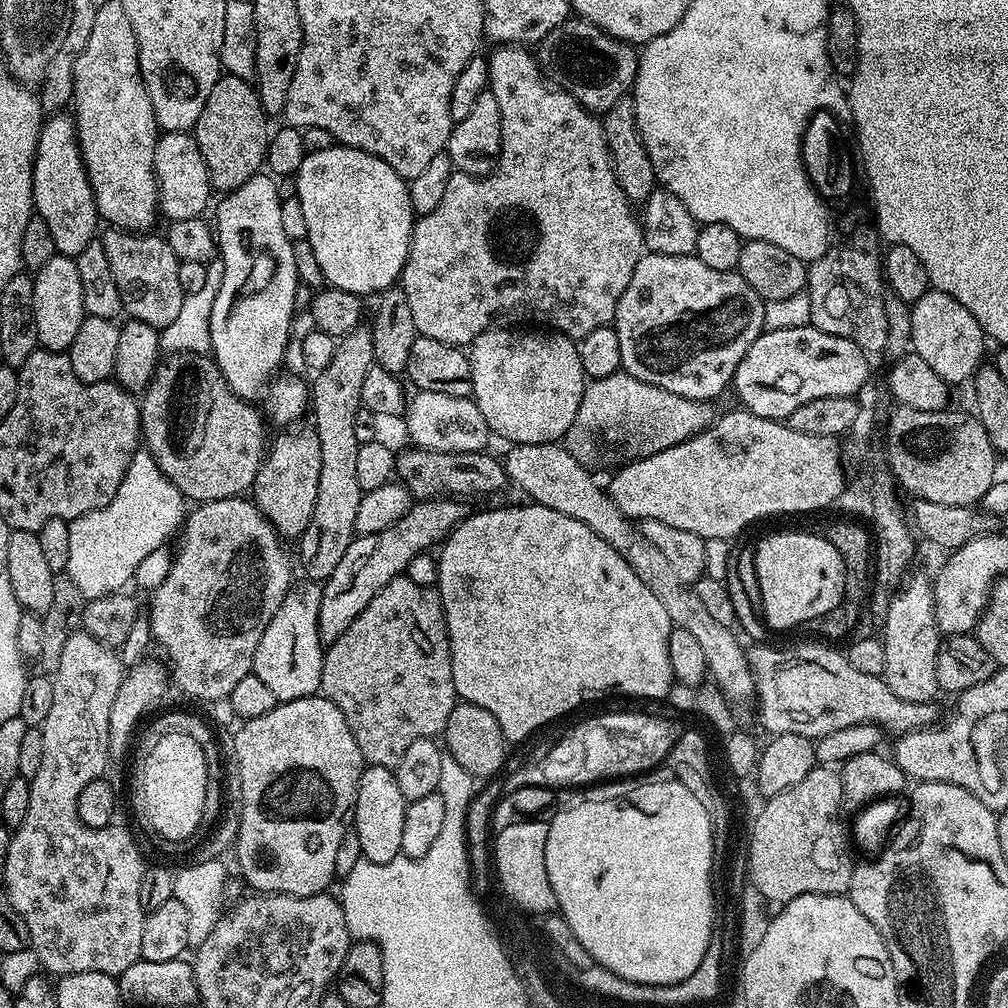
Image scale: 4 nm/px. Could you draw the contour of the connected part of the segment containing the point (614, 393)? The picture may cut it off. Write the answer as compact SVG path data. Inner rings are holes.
M623 370L606 378L589 379L584 386L582 406L578 406L576 421L572 424L570 451L581 464L591 465L592 455L596 452L596 439L605 432L616 440L624 440L628 436L630 447L637 448L640 456L649 456L703 432L714 420L708 408L711 407L705 401L687 400L678 394L670 394Z

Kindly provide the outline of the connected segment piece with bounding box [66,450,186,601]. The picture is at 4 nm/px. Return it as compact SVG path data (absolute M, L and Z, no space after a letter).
M137 450L126 474L122 478L122 486L118 486L118 494L106 505L85 516L68 521L70 526L70 562L66 574L82 590L85 601L105 596L111 592L119 592L124 584L135 577L142 558L146 554L154 554L154 550L165 547L168 536L175 537L178 529L186 519L186 497L171 484L158 468L158 462L147 450Z

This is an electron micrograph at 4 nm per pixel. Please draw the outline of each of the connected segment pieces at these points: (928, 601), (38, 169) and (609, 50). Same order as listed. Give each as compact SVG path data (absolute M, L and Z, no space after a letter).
M915 572L903 581L902 587L895 593L897 596L889 602L888 613L884 616L882 639L886 650L886 670L883 678L886 686L890 686L890 690L894 690L894 694L906 702L935 701L938 696L936 663L942 633L936 625L934 614L933 577L929 573L927 576L924 572Z
M49 115L40 128L36 157L32 167L32 203L35 215L40 216L42 222L46 222L59 255L75 258L78 254L82 254L82 250L86 250L86 246L90 246L92 240L97 239L96 224L99 225L101 219L96 210L96 194L92 190L92 179L88 176L84 154L80 151L76 121L71 115Z
M569 18L540 41L538 63L557 89L569 92L589 112L603 114L631 93L636 83L638 52L633 45L606 34L588 20Z

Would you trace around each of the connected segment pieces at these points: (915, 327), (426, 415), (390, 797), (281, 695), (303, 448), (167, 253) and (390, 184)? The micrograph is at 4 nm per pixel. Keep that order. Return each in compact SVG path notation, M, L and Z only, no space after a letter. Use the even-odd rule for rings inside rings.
M929 290L910 307L912 310L911 351L920 356L922 362L926 362L926 366L930 366L930 370L934 370L934 374L938 374L938 378L942 378L950 386L956 386L963 380L964 383L971 381L982 366L983 360L980 359L984 356L984 344L986 345L982 326L978 326L978 318L974 318L974 314L970 314L970 310L966 310L966 306L962 306L962 302L958 302L948 292Z
M417 391L415 395L406 404L408 436L412 439L409 441L415 447L439 452L483 452L489 447L488 423L482 418L482 410L478 410L475 400L433 392Z
M367 765L360 775L354 809L354 830L358 834L358 842L362 842L363 859L385 864L400 855L402 818L406 818L406 801L402 790L398 790L395 771Z
M307 578L293 583L288 589L286 598L282 598L282 606L270 618L270 626L262 634L262 642L258 642L258 650L254 650L251 675L262 678L262 683L269 690L274 690L277 701L297 700L307 696L315 696L320 692L320 679L322 678L322 666L324 665L325 645L320 642L318 634L318 610L322 606L322 587L317 581Z
M288 426L276 441L271 441L264 461L250 489L262 514L276 525L285 537L298 538L310 526L314 502L318 498L318 477L322 475L322 450L318 446L315 427ZM288 535L288 536L287 536Z
M105 227L102 239L106 259L110 261L110 274L118 286L118 294L124 303L124 312L133 320L141 320L156 329L170 326L179 314L186 293L178 283L178 266L181 257L170 250L163 235L129 232L127 228Z
M333 146L330 150L307 153L302 166L296 171L294 183L312 256L331 287L368 298L371 292L379 294L399 281L408 261L412 227L418 219L412 210L407 180L374 154L366 154L357 148Z

